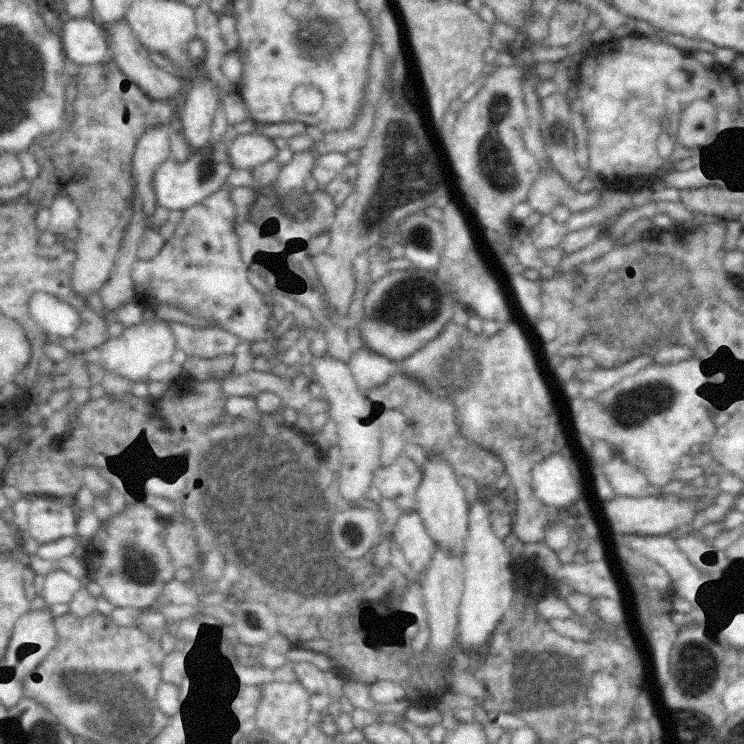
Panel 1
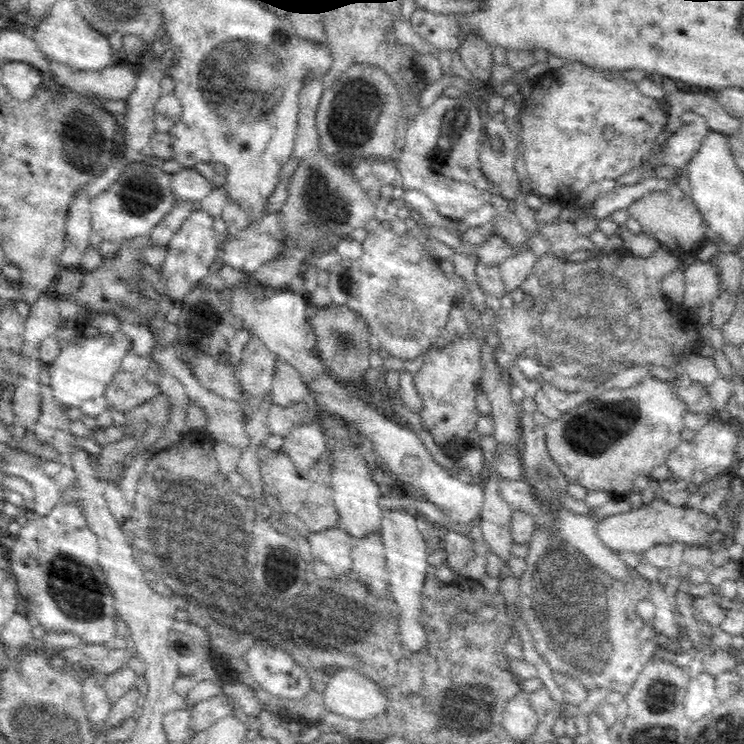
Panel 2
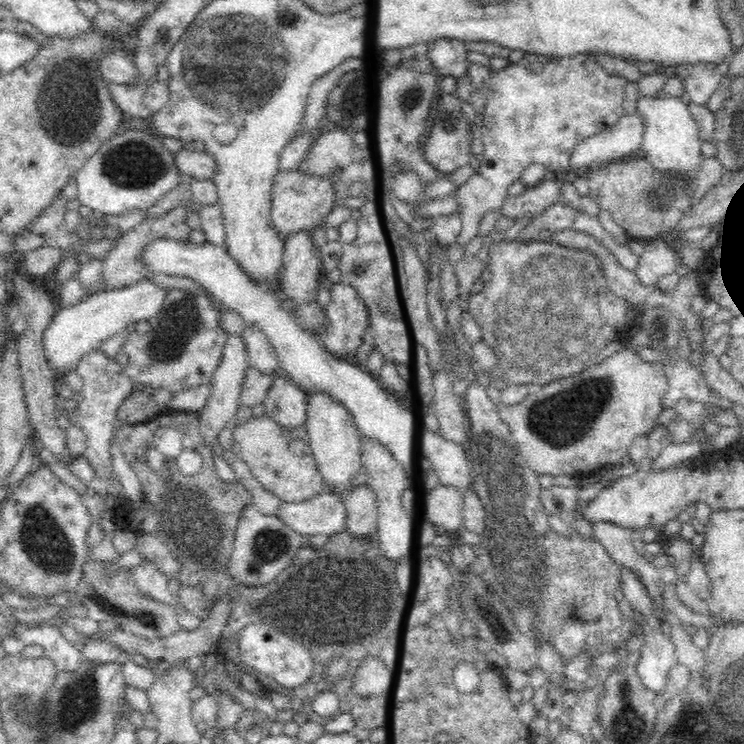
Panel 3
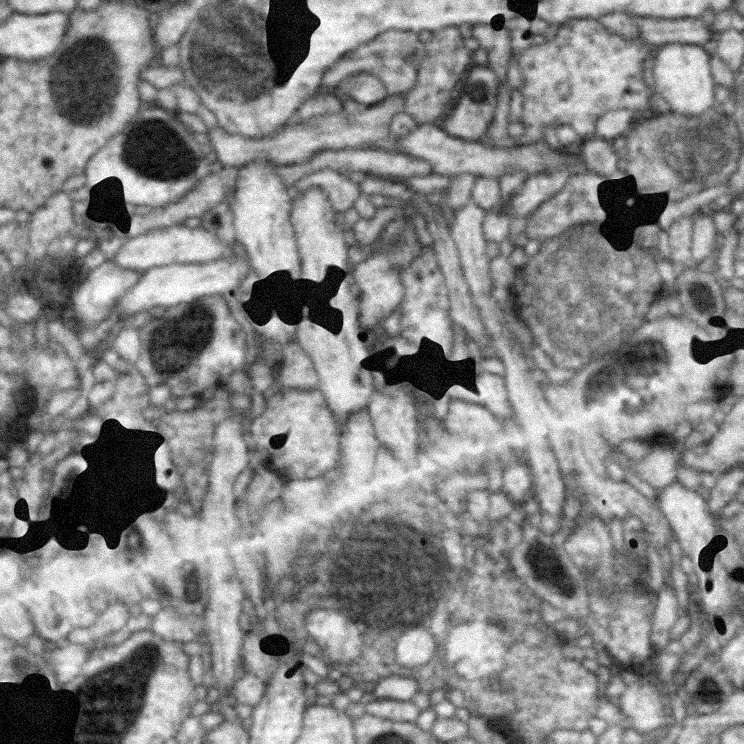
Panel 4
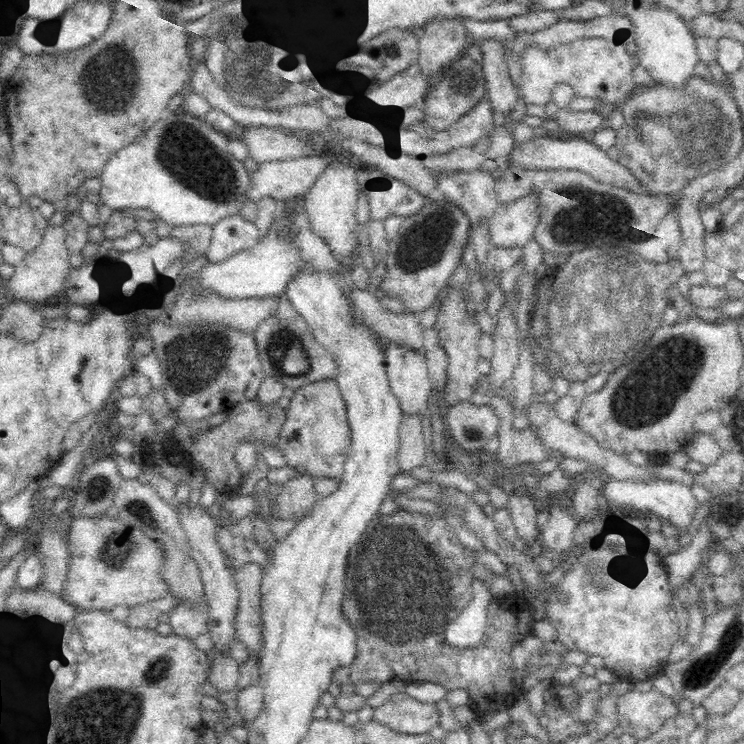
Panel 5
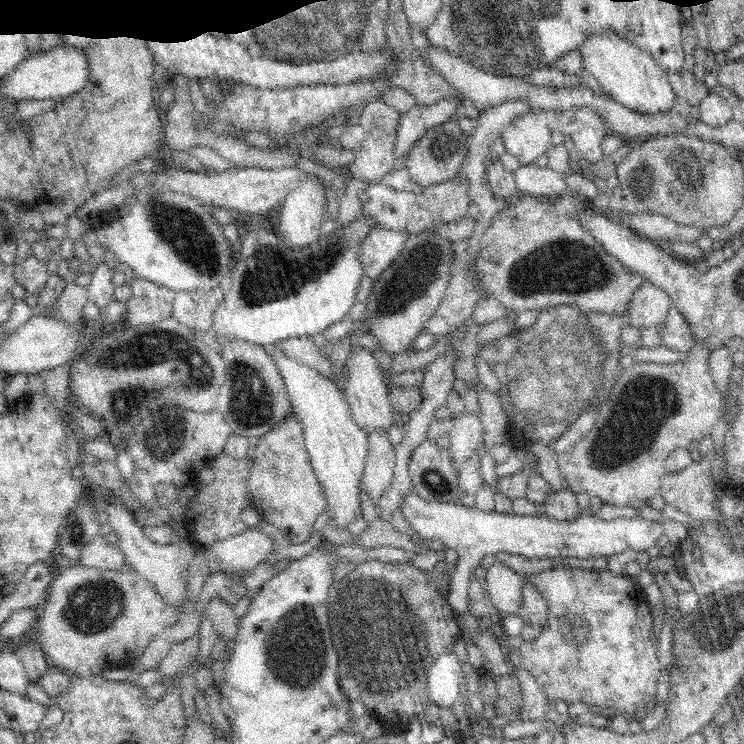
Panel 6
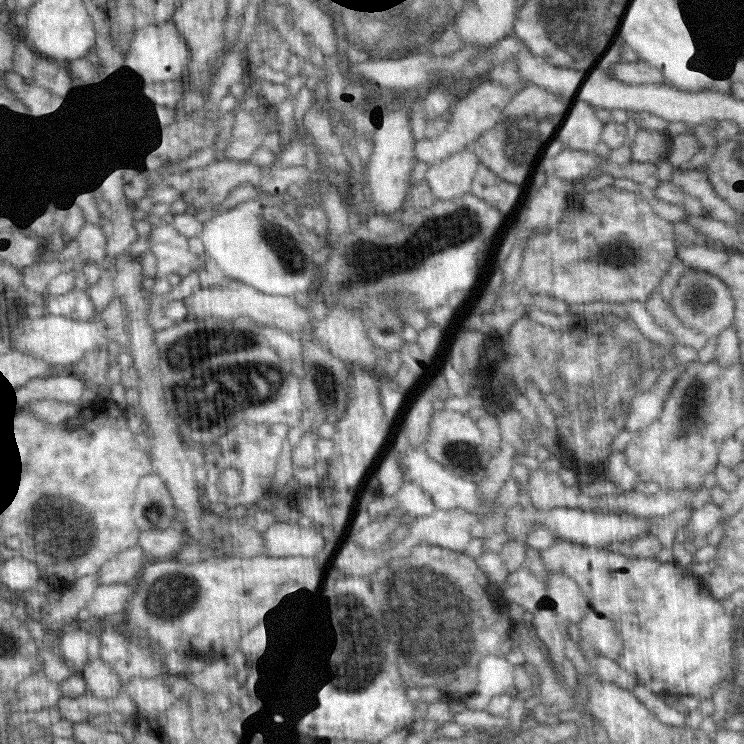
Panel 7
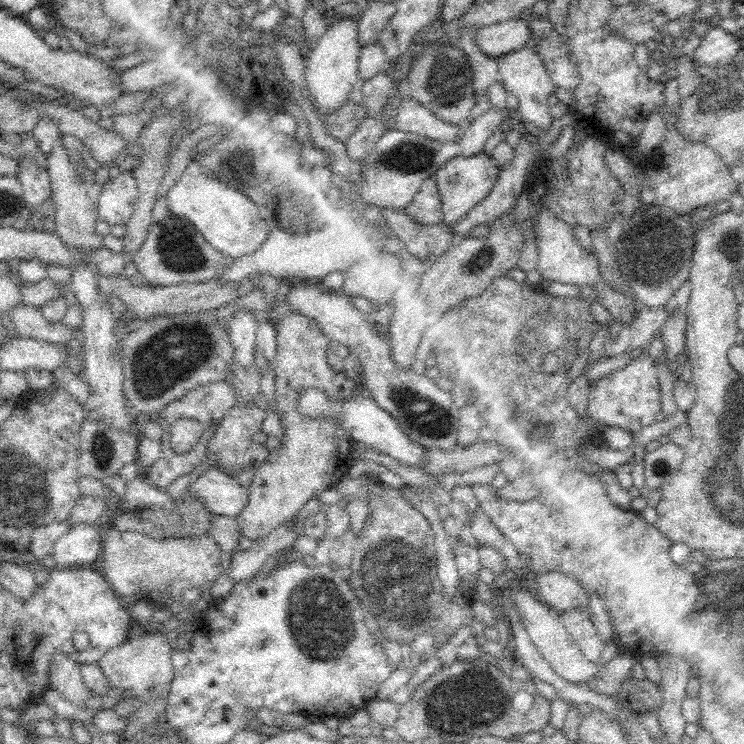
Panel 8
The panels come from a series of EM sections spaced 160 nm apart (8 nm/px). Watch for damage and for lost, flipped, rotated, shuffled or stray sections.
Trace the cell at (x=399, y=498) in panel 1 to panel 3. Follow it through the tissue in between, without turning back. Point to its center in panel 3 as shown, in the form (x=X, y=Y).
(x=279, y=458)

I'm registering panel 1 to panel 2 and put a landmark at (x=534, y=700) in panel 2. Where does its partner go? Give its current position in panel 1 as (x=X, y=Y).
(x=612, y=669)

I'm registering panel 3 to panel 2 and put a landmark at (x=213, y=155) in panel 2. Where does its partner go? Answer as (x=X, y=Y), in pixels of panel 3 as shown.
(x=201, y=130)

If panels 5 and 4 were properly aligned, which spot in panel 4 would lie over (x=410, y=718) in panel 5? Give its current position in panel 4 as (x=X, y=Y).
(x=406, y=709)

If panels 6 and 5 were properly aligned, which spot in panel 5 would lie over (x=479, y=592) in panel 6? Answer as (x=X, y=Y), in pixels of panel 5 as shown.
(x=506, y=544)

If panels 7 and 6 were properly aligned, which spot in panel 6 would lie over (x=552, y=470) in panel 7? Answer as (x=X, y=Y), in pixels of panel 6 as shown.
(x=502, y=482)

